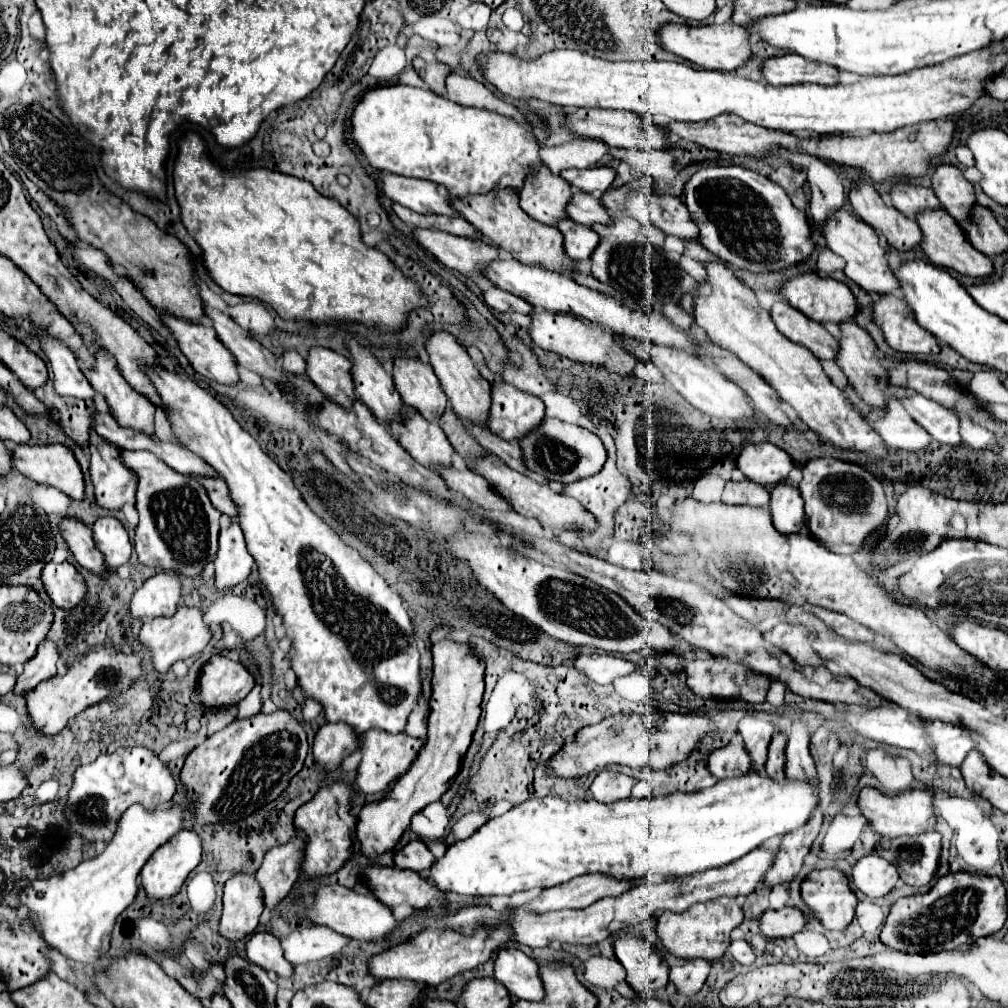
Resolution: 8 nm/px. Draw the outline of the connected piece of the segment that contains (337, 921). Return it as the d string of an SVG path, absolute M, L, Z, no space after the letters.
M339 884L323 886L315 894L313 904L309 904L301 916L307 916L315 924L329 926L335 932L345 934L347 938L361 940L361 942L383 942L397 928L397 920L395 920L391 908L387 908L383 902L379 902L373 896L359 894L359 892L339 886Z

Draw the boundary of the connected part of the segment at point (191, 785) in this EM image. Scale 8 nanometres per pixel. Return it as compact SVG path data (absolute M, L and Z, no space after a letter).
M285 710L235 720L209 736L185 760L181 784L193 802L197 824L239 822L261 806L277 800L291 778L303 768L309 744L303 726Z

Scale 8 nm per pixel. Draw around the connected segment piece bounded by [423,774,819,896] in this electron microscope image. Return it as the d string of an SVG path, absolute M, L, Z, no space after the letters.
M745 774L739 778L731 778L731 780L719 780L715 786L701 790L701 792L677 792L677 794L669 794L669 796L649 796L649 798L627 798L627 800L617 800L611 804L601 804L597 800L563 800L559 796L545 796L545 798L531 798L515 808L511 808L509 812L505 812L503 816L497 818L489 818L473 836L469 836L467 840L455 842L447 848L445 856L441 860L437 860L427 872L423 872L425 878L429 878L439 890L443 892L457 892L457 894L469 894L469 896L493 896L493 894L513 894L513 892L521 892L521 890L531 890L531 888L551 888L557 884L563 884L571 878L583 876L583 874L609 874L615 880L643 880L643 878L651 878L651 876L687 876L687 874L695 874L695 872L703 872L707 868L719 868L725 866L733 860L737 860L739 856L745 856L747 852L755 850L761 842L773 838L773 836L781 836L787 834L799 826L803 826L807 822L807 818L813 814L815 806L819 804L819 786L817 784L809 784L809 782L795 782L795 780L771 780L765 774Z

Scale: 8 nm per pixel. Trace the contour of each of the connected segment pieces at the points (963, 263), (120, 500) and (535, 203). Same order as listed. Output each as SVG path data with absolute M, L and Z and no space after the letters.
M925 210L919 212L917 216L919 228L925 236L921 250L927 254L927 258L943 268L951 268L963 276L971 276L971 278L987 278L993 274L993 262L989 256L979 254L973 244L967 240L967 234L963 232L963 228L949 216L949 212L945 210Z
M91 430L91 464L89 464L89 474L91 474L91 482L95 488L95 502L97 506L105 508L105 510L121 510L125 504L135 502L135 474L125 468L119 460L119 448L115 448L113 444L105 442L101 436L97 436Z
M541 166L525 180L525 186L519 192L519 204L537 222L555 226L559 220L567 218L565 210L571 196L571 184Z

